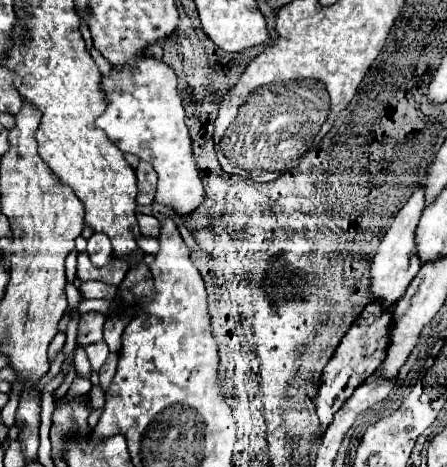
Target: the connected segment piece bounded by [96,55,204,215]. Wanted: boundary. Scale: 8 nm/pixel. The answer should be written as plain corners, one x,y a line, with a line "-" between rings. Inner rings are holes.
140,55
138,61
130,65
132,69
114,69
110,77
102,79
110,105
106,113
96,119
96,125
104,129
122,151
152,163
158,173
158,203
170,205
178,215
188,215
202,203
204,187
192,155
182,99
176,93
176,75
164,61
148,55

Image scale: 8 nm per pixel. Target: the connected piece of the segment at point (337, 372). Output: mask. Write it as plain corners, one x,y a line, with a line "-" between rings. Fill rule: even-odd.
370,301
350,331
344,335
342,343
338,345
334,357
324,367
320,391
316,395
316,413
320,417
322,429
332,421
332,415
342,407
342,403
350,397
350,393
360,385
366,377
370,377
386,359
386,349
390,345
390,323
392,323
392,309
384,307
380,301

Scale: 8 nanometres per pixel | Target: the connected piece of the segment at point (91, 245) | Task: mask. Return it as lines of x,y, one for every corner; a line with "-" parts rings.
94,233
90,239
88,239
88,257
92,261
92,265
96,267
104,267
112,261
112,245
110,245
110,239
102,233

